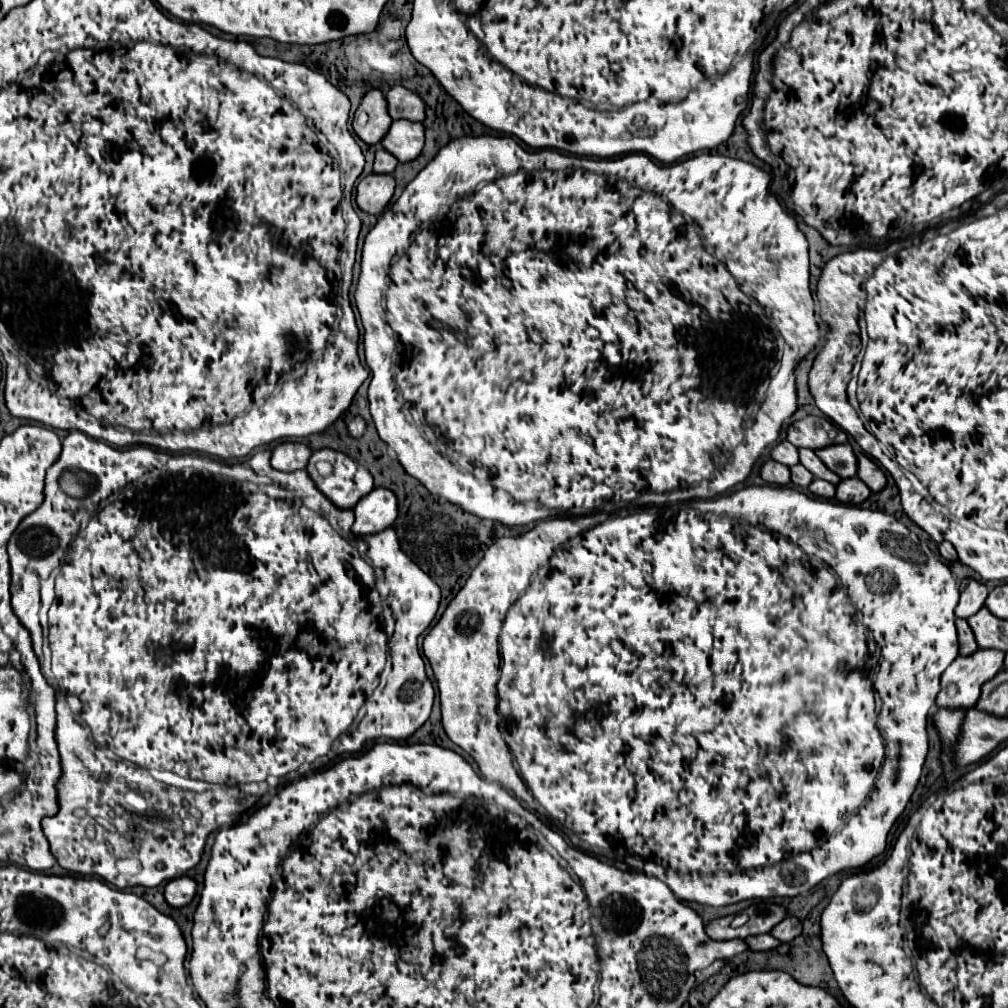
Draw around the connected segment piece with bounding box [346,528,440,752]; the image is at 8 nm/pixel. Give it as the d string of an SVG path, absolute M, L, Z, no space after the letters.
M386 528L386 532L378 532L364 538L366 552L364 556L370 560L374 568L380 568L386 576L386 582L390 586L390 596L386 598L386 604L392 610L396 628L390 636L390 664L392 670L388 674L388 682L384 686L380 702L374 702L362 722L350 732L350 742L346 752L356 752L364 746L364 742L374 740L404 740L412 736L430 716L432 702L434 702L434 688L432 682L426 676L424 660L418 652L418 636L430 626L430 622L436 616L438 604L440 604L440 588L422 572L404 552L398 548L398 538L392 528Z

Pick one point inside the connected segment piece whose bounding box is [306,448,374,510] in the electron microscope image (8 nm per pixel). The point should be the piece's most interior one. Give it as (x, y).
(347, 483)

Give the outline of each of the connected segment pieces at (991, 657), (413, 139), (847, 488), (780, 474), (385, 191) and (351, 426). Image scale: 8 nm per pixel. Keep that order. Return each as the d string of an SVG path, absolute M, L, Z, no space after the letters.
M976 650L970 656L958 656L942 674L942 690L936 698L938 708L974 708L984 682L1002 670L1002 652Z
M410 120L392 122L388 134L382 138L380 144L386 152L396 156L398 162L410 162L422 152L424 146L422 124Z
M846 478L840 480L840 484L836 486L836 500L840 500L842 504L862 504L866 498L870 496L870 488L866 484L862 484L862 480L854 478Z
M766 460L762 466L760 466L760 476L764 482L768 484L778 484L778 486L786 486L790 484L790 470L784 466L784 464L778 464L774 460Z
M370 174L356 188L356 204L360 210L380 216L394 196L396 182L390 174Z
M356 416L348 422L348 432L350 432L352 438L360 438L364 434L364 428L366 428L366 424L364 424L362 416Z

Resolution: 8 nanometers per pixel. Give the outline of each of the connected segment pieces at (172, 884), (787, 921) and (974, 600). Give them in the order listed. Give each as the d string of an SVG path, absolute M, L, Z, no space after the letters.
M188 876L174 878L164 886L164 900L174 908L186 906L194 898L194 894L196 894L196 882Z
M786 916L780 924L776 924L776 928L770 930L770 934L772 934L776 940L780 940L780 942L790 942L790 940L794 940L800 932L802 932L802 924L800 924L800 920L794 918L794 916Z
M976 580L960 582L960 602L954 610L956 618L968 620L970 616L974 616L984 606L986 596L988 596L988 588L984 584L980 584Z

